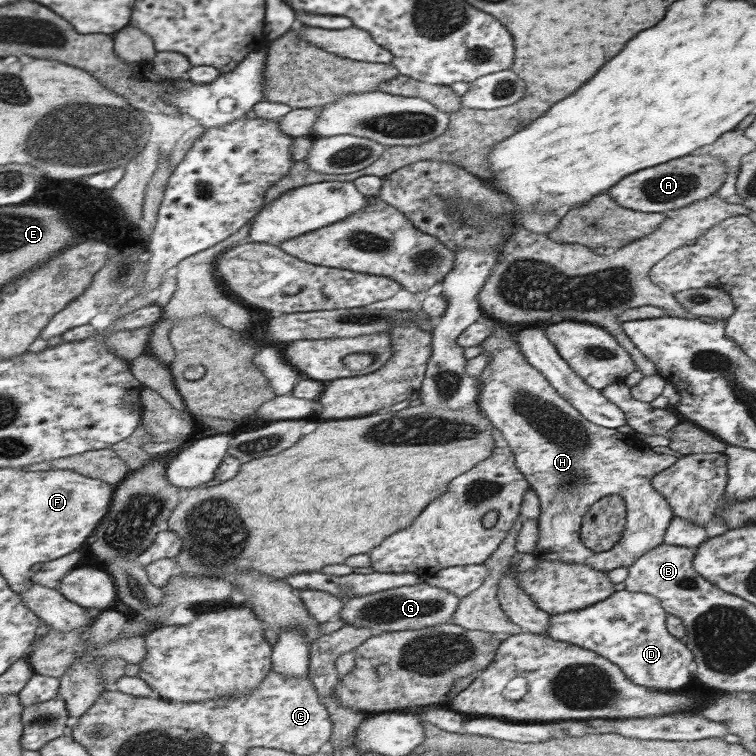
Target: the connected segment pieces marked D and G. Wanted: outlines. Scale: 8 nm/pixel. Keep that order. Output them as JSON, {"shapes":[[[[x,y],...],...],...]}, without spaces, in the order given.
{"shapes":[[[[623,589],[614,592],[609,598],[595,603],[591,607],[582,608],[581,611],[549,615],[546,631],[547,637],[552,640],[591,649],[591,652],[606,657],[607,660],[622,669],[622,672],[635,684],[657,691],[680,691],[694,683],[692,678],[694,660],[691,651],[684,646],[682,640],[667,633],[664,625],[666,615],[654,596]]],[[[424,579],[413,586],[400,586],[363,596],[353,596],[343,603],[337,618],[341,619],[345,625],[355,628],[368,628],[372,635],[381,632],[419,630],[447,623],[459,602],[460,597],[455,596],[454,593],[427,584]]]]}

